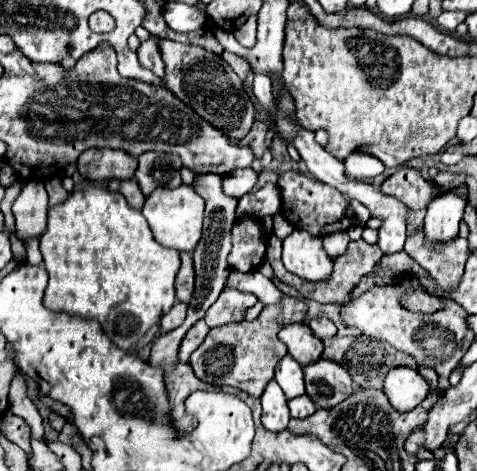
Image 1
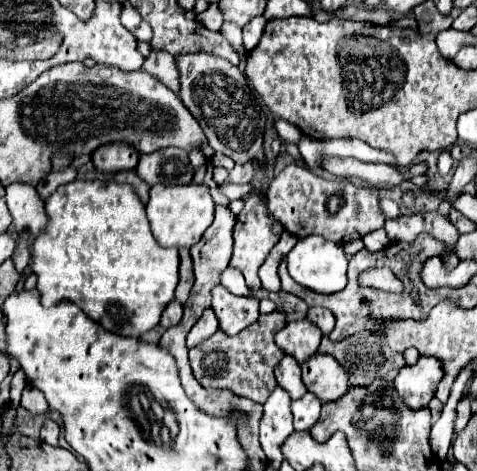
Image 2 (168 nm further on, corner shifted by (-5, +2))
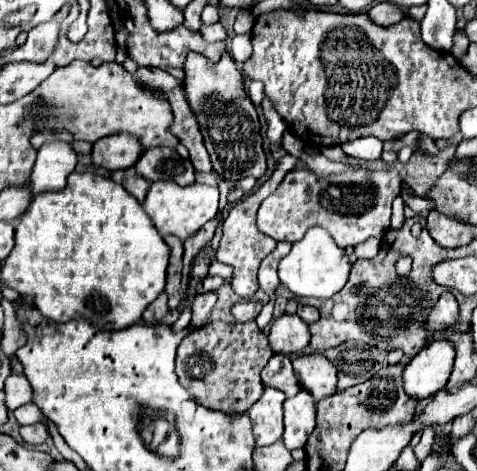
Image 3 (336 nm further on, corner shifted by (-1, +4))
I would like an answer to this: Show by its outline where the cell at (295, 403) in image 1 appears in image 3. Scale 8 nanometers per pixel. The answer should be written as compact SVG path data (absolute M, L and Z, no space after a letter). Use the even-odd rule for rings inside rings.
M301 390L297 396L287 398L283 404L285 410L285 432L283 442L289 450L303 448L309 434L315 428L315 400Z

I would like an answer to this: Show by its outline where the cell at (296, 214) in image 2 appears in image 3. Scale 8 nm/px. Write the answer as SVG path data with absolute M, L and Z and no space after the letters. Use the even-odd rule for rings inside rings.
M295 168L285 176L285 180L279 184L279 188L263 200L259 212L257 212L257 226L263 234L271 236L277 242L297 242L303 238L303 234L313 228L321 226L331 232L337 246L357 246L365 242L367 238L381 238L389 230L389 218L391 218L391 202L401 192L401 176L397 170L345 170L341 174L331 176L317 176L309 168Z

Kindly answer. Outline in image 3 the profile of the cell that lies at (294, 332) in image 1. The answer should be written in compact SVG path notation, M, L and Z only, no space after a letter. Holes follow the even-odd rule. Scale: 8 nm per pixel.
M283 314L271 322L269 346L277 354L299 352L309 344L309 326L297 314Z

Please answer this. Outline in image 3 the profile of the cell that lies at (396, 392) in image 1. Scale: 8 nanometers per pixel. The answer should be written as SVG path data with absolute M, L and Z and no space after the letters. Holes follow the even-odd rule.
M447 340L431 342L423 348L403 372L405 392L413 398L429 398L443 390L451 376L451 364L455 360L455 346Z

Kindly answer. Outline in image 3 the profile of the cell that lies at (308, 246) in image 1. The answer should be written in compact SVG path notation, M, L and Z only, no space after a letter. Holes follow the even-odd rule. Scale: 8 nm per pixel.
M309 228L309 232L291 246L291 252L279 262L279 280L295 296L331 298L335 296L349 278L351 262L343 248L333 242L333 236L323 228Z

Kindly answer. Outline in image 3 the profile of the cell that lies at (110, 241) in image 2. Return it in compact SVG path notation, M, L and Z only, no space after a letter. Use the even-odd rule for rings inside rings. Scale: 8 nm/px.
M73 172L69 176L69 182L63 190L59 192L43 192L39 196L35 196L31 200L31 204L27 206L27 210L19 216L17 226L15 226L15 246L11 250L11 254L5 258L3 264L3 284L17 288L21 294L31 296L37 310L53 320L53 322L67 322L67 320L77 320L77 318L87 318L89 322L97 324L99 328L111 328L111 330L123 330L135 322L141 320L143 310L163 292L165 288L165 270L167 270L167 260L169 260L169 248L163 242L163 236L155 230L153 222L149 220L149 216L145 214L143 206L127 194L127 190L121 188L121 184L115 184L111 178L103 178L91 172Z

